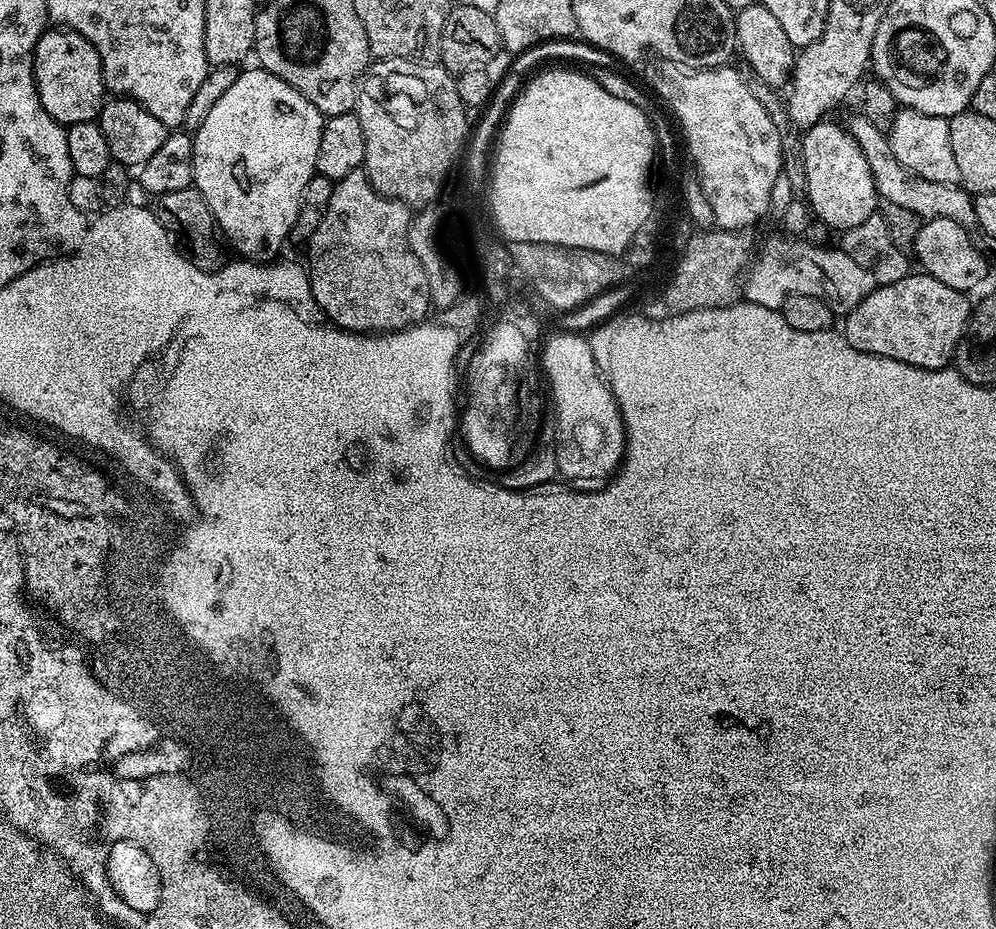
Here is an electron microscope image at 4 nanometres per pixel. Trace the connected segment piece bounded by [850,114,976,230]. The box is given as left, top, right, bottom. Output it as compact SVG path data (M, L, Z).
M856 114L850 123L852 136L858 142L862 154L866 154L866 162L870 166L870 174L874 178L877 197L881 201L903 206L906 210L914 210L914 214L920 216L921 221L934 218L950 218L958 222L962 227L972 230L976 228L976 205L973 193L968 192L960 184L943 184L942 182L926 182L926 178L913 176L898 158L894 158L891 148L888 146L888 136L879 132L862 114Z

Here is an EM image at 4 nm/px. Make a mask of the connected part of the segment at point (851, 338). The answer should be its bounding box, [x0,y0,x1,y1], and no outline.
[842,274,973,368]

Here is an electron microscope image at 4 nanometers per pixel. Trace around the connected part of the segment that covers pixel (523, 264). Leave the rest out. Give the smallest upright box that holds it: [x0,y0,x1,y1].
[506,240,634,312]

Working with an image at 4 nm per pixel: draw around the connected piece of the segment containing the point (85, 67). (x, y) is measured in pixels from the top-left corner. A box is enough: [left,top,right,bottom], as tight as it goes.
[32,30,106,126]

